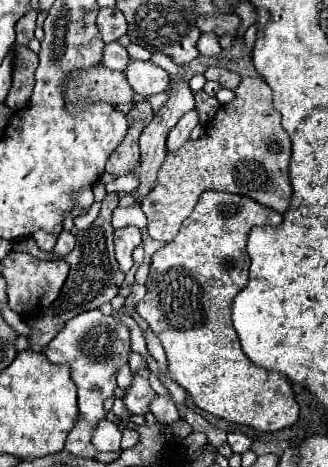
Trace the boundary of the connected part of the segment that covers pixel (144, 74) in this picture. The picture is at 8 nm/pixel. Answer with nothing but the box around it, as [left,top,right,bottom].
[125,58,169,98]

